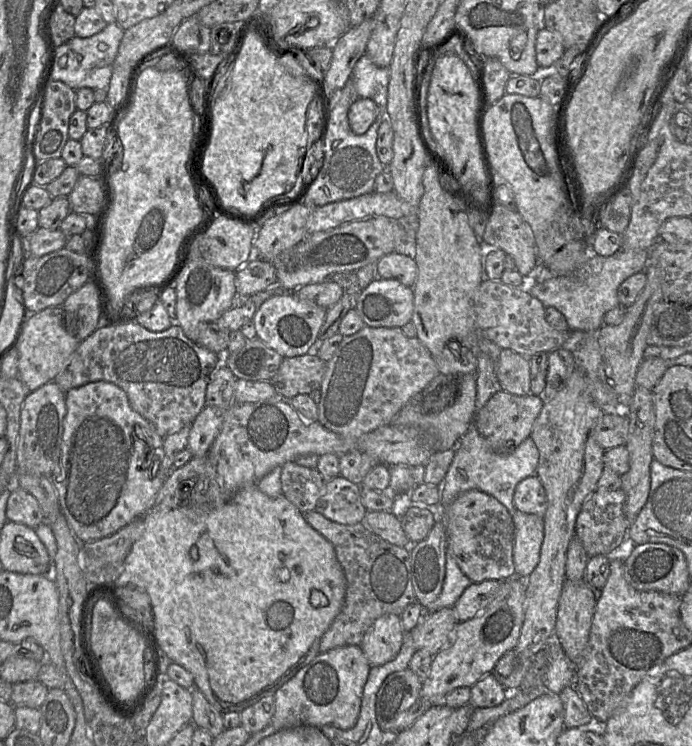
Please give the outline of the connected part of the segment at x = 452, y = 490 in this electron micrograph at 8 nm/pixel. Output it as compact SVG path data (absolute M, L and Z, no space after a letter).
M473 423L453 448L456 450L454 459L444 479L439 485L437 485L440 493L440 505L438 508L449 506L461 493L465 491L477 489L495 497L506 507L508 512L513 515L516 511L513 503L516 485L525 478L531 475L536 475L539 463L539 450L533 439L531 437L526 438L510 454L497 454L491 450L486 439L480 435Z

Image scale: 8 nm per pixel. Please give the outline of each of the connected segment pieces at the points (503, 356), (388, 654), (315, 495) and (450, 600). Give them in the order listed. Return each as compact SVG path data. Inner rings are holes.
M501 349L496 362L499 389L518 396L530 394L530 361L511 349Z
M385 614L377 618L369 627L360 647L371 666L380 666L397 656L404 637L400 616Z
M294 461L282 466L282 493L301 513L315 510L325 484L326 481L316 468L303 467Z
M446 553L445 578L438 598L425 610L435 612L441 608L453 607L471 580L461 571L451 553Z

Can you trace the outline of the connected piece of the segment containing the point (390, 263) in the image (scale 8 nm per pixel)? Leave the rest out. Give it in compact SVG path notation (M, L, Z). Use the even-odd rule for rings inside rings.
M392 252L377 261L377 276L381 279L397 280L404 286L413 288L418 274L415 259Z

